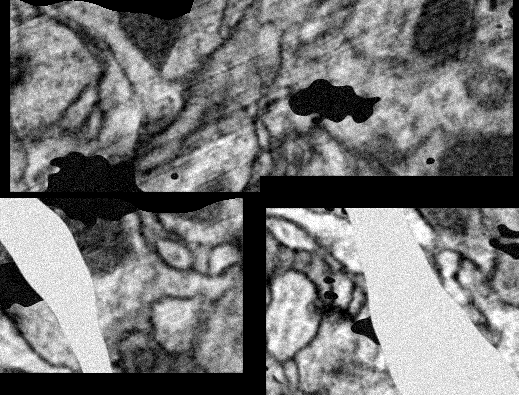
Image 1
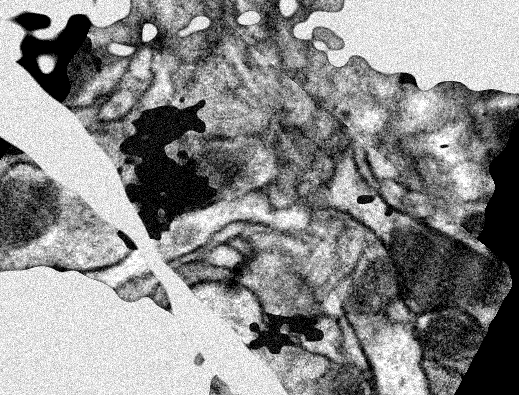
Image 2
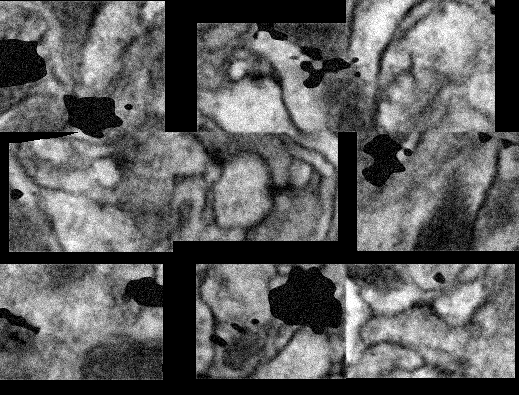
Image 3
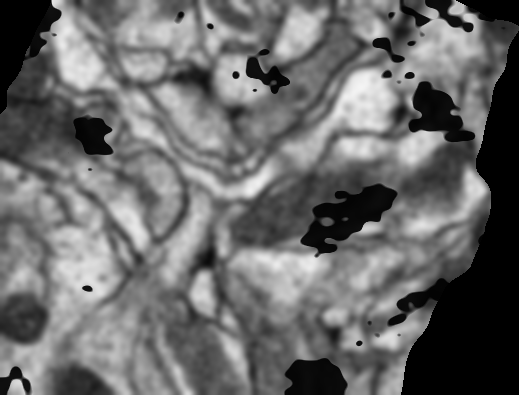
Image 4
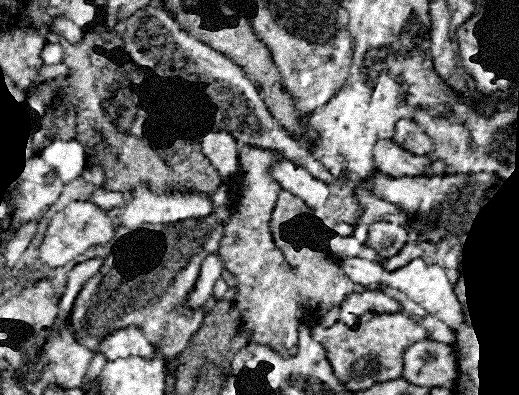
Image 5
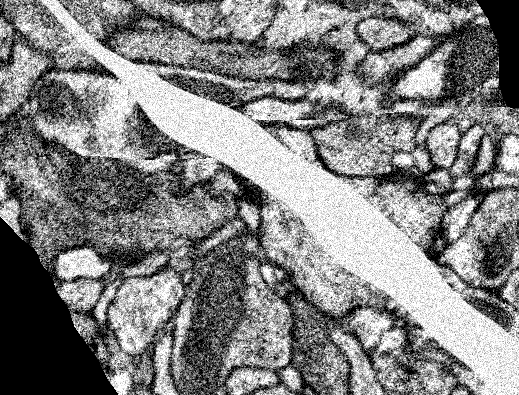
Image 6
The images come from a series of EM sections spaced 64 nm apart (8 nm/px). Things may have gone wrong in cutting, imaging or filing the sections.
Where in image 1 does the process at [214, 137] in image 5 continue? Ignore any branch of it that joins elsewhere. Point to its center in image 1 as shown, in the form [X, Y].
[263, 57]

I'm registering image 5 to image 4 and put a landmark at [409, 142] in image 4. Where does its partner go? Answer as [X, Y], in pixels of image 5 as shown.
[79, 363]

